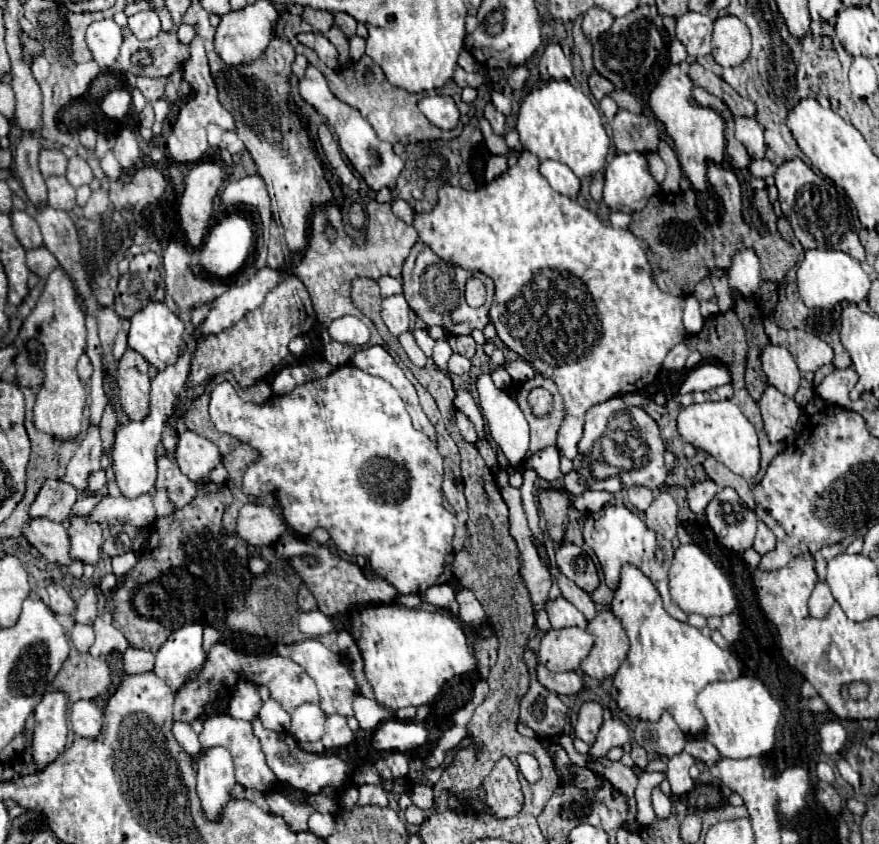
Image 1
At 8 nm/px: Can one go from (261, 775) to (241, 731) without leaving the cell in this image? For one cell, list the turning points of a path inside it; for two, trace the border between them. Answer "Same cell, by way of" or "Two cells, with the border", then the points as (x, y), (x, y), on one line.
Same cell, by way of (251, 753)

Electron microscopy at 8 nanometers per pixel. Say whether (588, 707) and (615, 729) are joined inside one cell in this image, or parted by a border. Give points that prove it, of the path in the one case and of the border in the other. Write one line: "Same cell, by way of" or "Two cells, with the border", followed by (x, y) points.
Two cells, with the border (590, 745), (594, 744), (599, 728), (601, 727), (601, 724), (604, 721)

